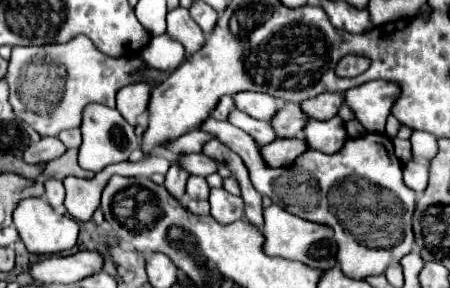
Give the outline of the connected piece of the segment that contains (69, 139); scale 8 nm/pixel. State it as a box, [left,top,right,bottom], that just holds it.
[58,127,82,149]

